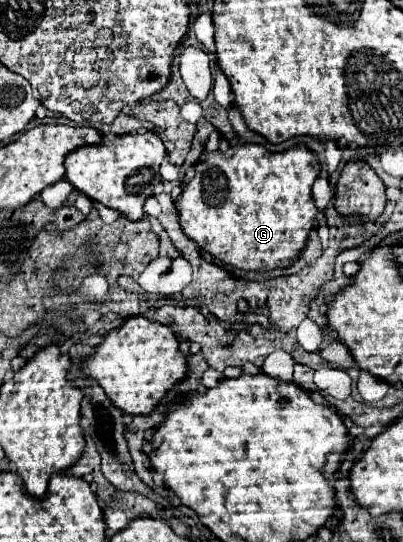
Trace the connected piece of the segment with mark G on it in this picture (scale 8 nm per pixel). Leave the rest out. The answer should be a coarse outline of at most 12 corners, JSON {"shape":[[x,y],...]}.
{"shape":[[298,146],[214,150],[182,232],[256,272],[300,258],[320,164]]}

